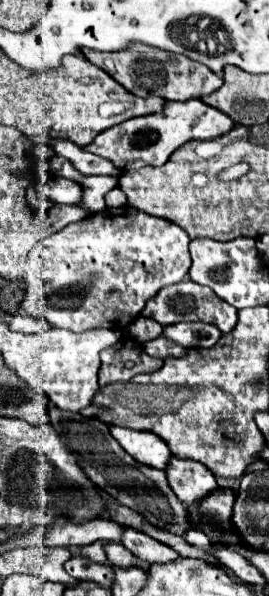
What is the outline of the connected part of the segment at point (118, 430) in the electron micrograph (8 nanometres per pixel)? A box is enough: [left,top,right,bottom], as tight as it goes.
[112,426,172,468]

